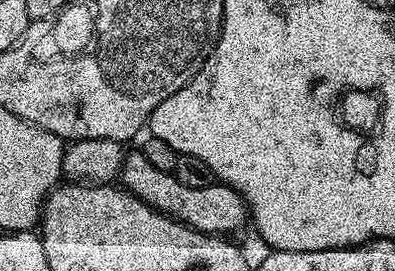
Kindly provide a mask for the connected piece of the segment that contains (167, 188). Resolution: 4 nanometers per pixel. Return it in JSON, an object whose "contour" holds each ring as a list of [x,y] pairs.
{"contour":[[[142,151],[128,152],[124,156],[121,185],[128,193],[140,197],[158,213],[164,213],[174,221],[180,221],[181,224],[202,233],[235,235],[231,233],[238,234],[244,228],[242,225],[249,221],[249,210],[242,195],[230,185],[216,183],[209,187],[185,187],[185,183],[179,182],[174,173],[166,173],[153,167]]]}

